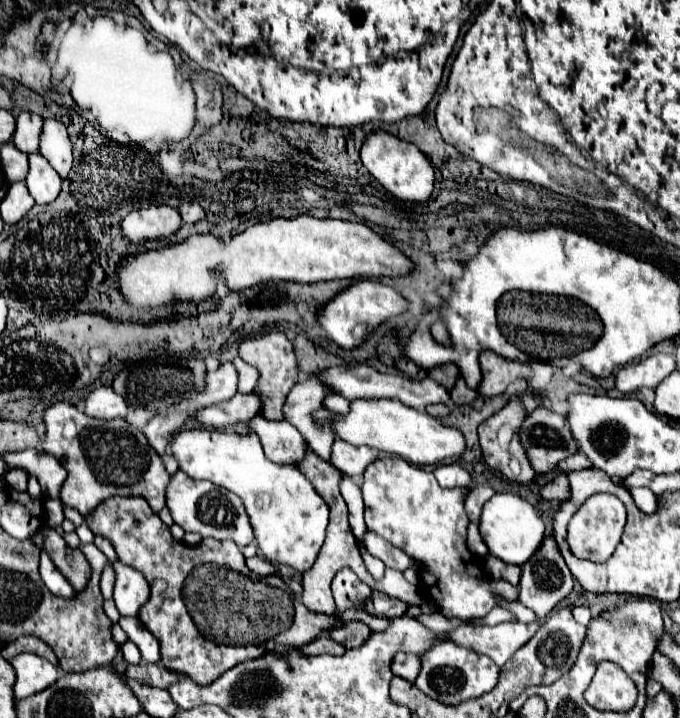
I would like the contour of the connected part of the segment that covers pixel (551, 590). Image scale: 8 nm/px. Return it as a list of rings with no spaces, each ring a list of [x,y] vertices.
[[[550,535],[548,539],[542,541],[542,545],[538,547],[538,553],[534,557],[530,557],[530,561],[526,561],[526,565],[522,565],[518,599],[522,601],[522,605],[532,609],[538,619],[544,619],[554,609],[554,605],[558,605],[572,591],[572,585],[574,585],[574,579],[570,575],[570,569],[566,567],[564,557],[560,555],[554,535]]]

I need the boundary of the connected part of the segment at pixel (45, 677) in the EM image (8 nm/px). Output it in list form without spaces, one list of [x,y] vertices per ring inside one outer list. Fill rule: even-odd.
[[[20,653],[10,659],[10,665],[16,675],[14,681],[16,701],[48,689],[58,679],[58,669],[34,653]]]

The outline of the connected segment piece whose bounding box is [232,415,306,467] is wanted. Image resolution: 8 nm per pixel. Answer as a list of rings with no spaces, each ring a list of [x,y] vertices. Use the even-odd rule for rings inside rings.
[[[258,415],[248,423],[232,427],[236,433],[246,433],[246,429],[254,429],[260,435],[264,453],[274,463],[296,467],[306,457],[306,441],[288,421],[266,421]]]

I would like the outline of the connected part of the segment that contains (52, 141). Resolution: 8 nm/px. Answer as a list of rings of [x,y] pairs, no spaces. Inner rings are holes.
[[[46,119],[44,131],[42,131],[42,137],[40,137],[40,153],[52,165],[52,153],[68,153],[68,151],[72,151],[72,143],[70,143],[66,127],[60,121]]]

